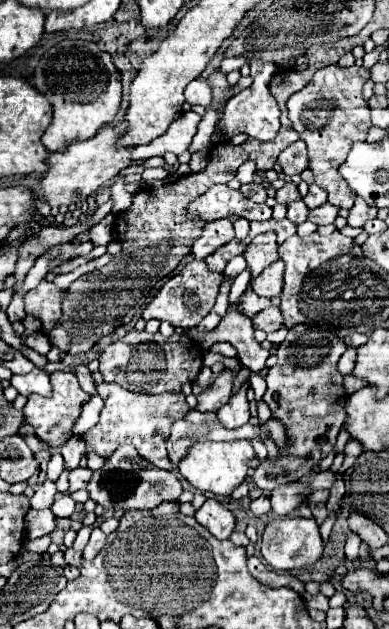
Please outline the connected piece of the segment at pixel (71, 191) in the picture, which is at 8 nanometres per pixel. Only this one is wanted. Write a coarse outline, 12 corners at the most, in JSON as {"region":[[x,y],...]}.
{"region":[[122,126],[48,156],[40,180],[52,206],[84,200],[130,166],[114,152]]}

